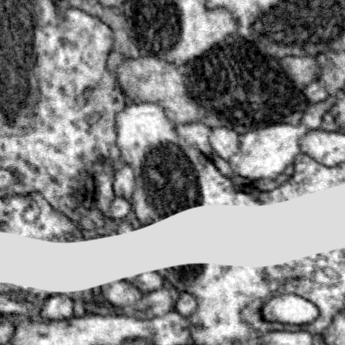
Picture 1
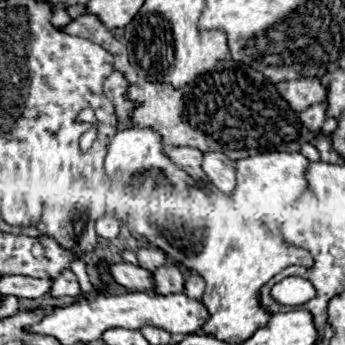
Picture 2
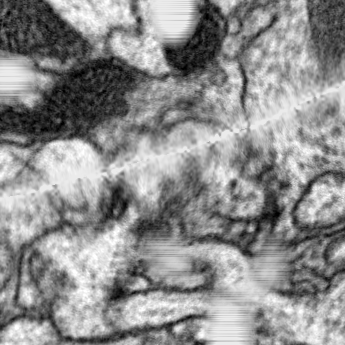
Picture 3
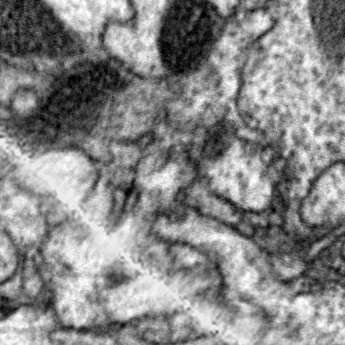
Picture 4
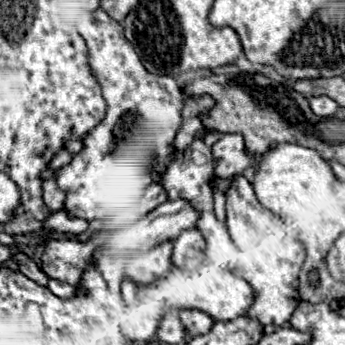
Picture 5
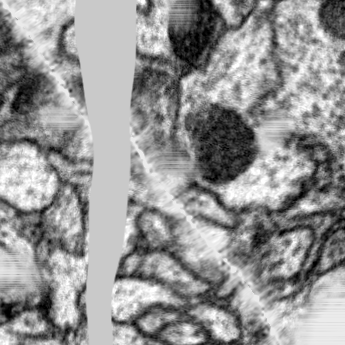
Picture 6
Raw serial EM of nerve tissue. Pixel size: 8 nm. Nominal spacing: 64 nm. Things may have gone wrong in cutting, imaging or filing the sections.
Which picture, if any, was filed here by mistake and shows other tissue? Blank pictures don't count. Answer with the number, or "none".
none

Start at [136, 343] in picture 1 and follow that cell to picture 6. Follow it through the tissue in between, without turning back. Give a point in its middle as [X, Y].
[184, 335]

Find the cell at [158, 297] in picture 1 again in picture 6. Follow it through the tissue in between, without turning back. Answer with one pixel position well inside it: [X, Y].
[152, 227]

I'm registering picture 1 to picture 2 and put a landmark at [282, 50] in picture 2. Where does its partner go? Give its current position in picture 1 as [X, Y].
[286, 27]

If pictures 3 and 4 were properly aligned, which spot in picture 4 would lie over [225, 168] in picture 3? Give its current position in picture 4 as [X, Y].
[231, 163]

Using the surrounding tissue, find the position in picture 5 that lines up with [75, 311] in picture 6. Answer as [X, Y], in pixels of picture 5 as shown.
[264, 305]

